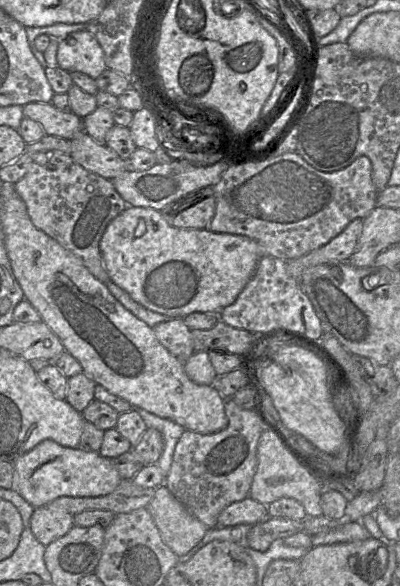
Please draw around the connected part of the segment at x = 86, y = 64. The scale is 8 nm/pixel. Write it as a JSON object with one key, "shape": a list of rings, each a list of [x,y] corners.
{"shape":[[[86,29],[58,38],[57,64],[69,72],[81,72],[97,79],[107,68],[103,49]]]}

